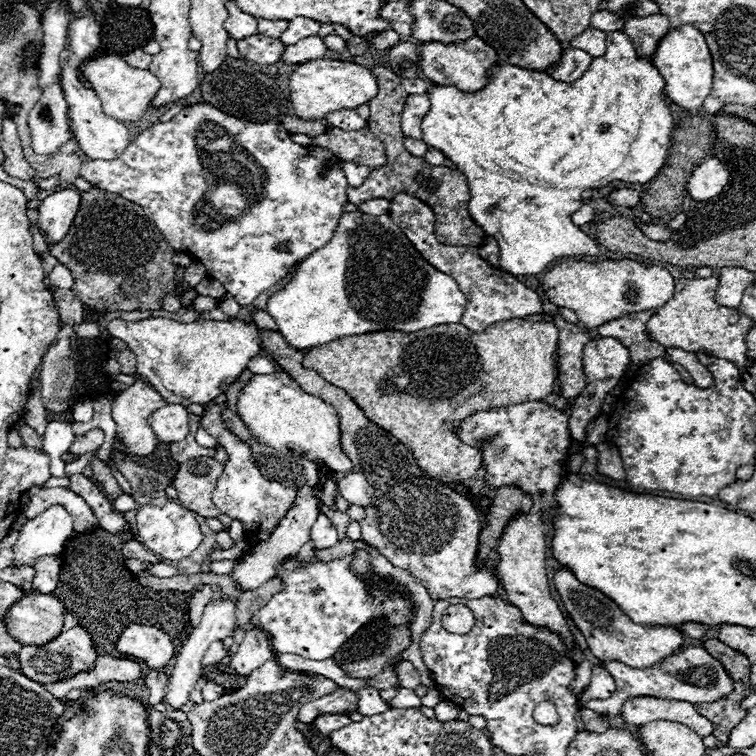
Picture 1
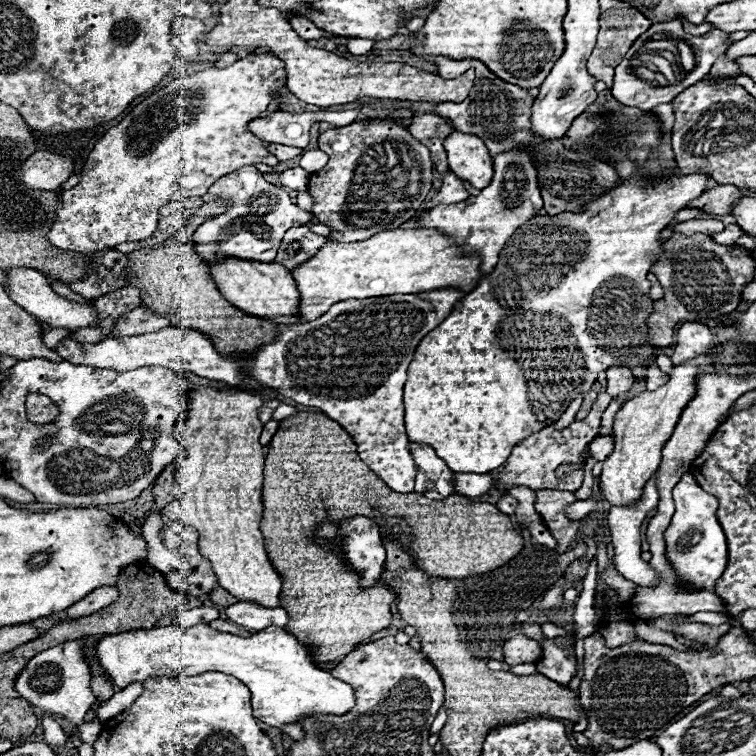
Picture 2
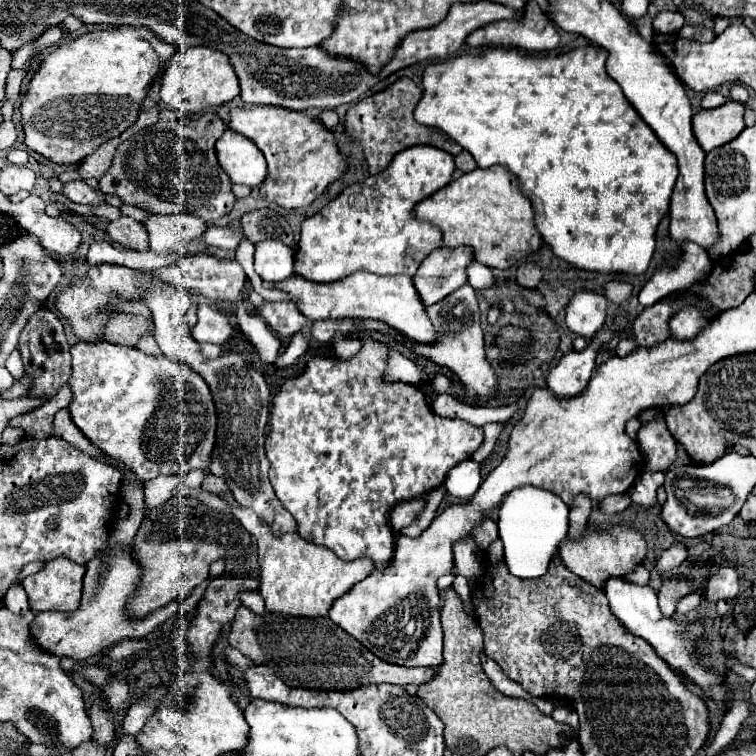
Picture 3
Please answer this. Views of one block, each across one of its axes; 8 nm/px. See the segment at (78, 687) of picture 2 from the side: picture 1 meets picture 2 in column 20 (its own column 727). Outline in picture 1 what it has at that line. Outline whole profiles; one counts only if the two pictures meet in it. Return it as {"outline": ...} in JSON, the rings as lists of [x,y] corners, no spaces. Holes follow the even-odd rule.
{"outline":[[[700,646],[684,648],[668,656],[654,668],[630,668],[620,662],[606,662],[604,668],[614,676],[616,690],[606,700],[592,700],[588,708],[594,712],[606,712],[608,716],[618,716],[622,704],[634,696],[654,696],[668,700],[684,700],[690,704],[704,704],[704,702],[716,702],[734,690],[734,682],[730,674],[724,670],[724,666]]]}

